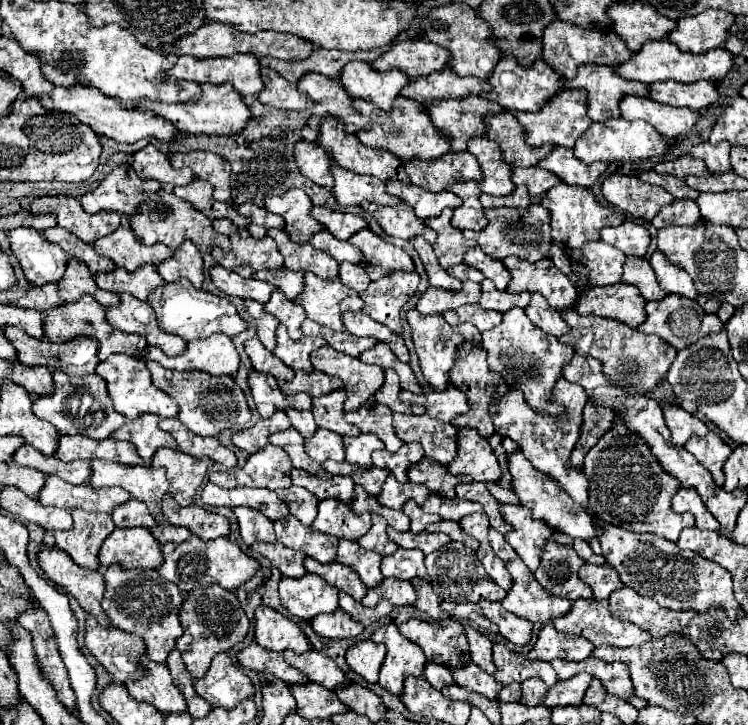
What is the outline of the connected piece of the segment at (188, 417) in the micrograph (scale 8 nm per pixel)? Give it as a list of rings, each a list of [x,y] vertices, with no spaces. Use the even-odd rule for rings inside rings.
[[[146,362],[150,374],[152,374],[152,384],[172,396],[178,406],[178,418],[180,422],[194,434],[198,436],[220,436],[224,430],[240,432],[248,428],[248,422],[252,418],[252,410],[246,404],[246,396],[240,390],[240,386],[230,378],[230,376],[210,376],[206,372],[176,372],[176,370],[166,370],[158,362]],[[214,392],[220,392],[220,398],[212,402]]]

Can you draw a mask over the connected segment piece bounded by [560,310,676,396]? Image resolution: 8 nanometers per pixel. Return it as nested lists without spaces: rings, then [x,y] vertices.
[[[576,310],[562,312],[562,318],[570,326],[570,332],[564,334],[560,342],[572,346],[574,352],[580,356],[598,358],[604,364],[602,370],[606,378],[630,396],[636,394],[644,396],[646,392],[652,392],[656,384],[666,376],[666,372],[670,370],[676,358],[676,348],[672,348],[660,336],[642,334],[636,328],[620,324],[618,320],[600,318],[600,316],[580,316]]]

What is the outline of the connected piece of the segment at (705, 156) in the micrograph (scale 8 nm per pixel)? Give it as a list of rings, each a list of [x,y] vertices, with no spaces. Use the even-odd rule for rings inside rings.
[[[702,142],[702,144],[692,148],[690,156],[704,160],[706,168],[712,174],[724,174],[724,172],[732,170],[730,168],[730,146],[728,146],[728,142],[720,142],[718,146],[712,146],[710,142]]]

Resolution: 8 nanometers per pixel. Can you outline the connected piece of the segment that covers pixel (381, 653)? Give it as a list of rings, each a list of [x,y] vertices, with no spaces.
[[[362,640],[362,642],[356,642],[348,650],[346,662],[348,662],[350,670],[354,670],[366,682],[372,684],[372,682],[378,682],[378,670],[384,662],[384,656],[386,656],[384,644],[376,644],[372,640]]]

